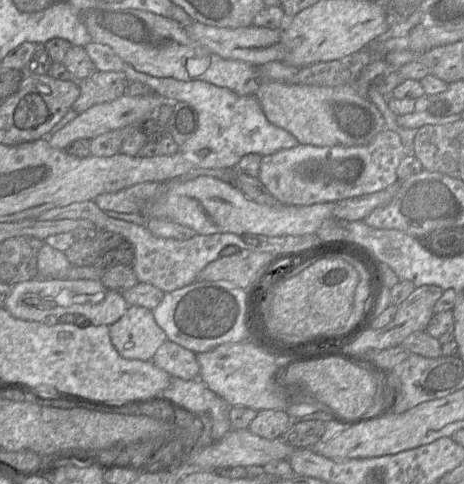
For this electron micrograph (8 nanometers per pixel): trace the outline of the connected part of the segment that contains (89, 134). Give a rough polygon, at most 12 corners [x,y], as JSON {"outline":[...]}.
{"outline":[[156,93],[94,105],[48,138],[63,150],[155,115]]}

